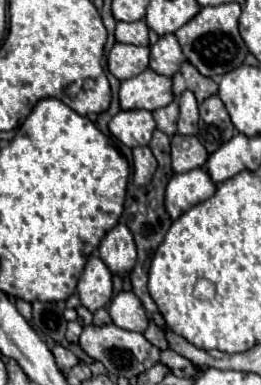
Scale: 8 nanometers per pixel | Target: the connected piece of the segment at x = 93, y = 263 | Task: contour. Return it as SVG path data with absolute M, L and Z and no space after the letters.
M97 255L89 257L85 271L79 279L77 291L79 291L81 305L87 307L91 313L109 305L109 301L113 297L111 273L109 273L107 265Z

